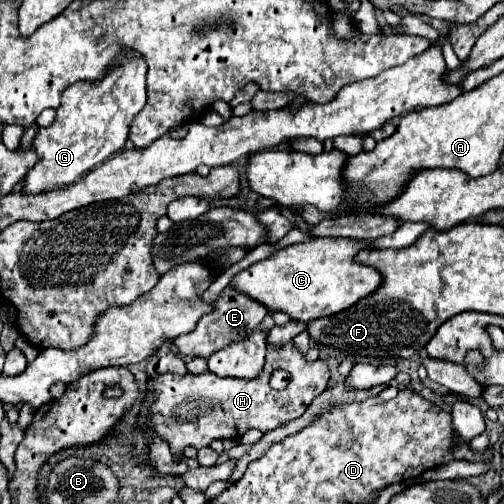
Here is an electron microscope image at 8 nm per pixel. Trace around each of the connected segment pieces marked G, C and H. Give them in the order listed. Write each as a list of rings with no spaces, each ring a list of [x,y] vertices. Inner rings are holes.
[[[122,48],[122,60],[106,70],[102,80],[76,82],[62,94],[62,102],[56,108],[56,120],[40,128],[32,148],[40,160],[24,176],[22,192],[42,194],[46,190],[74,184],[88,170],[106,162],[116,154],[126,138],[132,118],[146,104],[146,60],[130,48]]]
[[[314,238],[310,242],[292,244],[238,272],[230,286],[266,306],[270,314],[284,312],[292,320],[306,324],[342,312],[378,288],[382,282],[380,272],[364,264],[354,264],[354,256],[362,248],[368,246],[348,238]]]
[[[288,342],[282,350],[268,350],[264,372],[254,380],[220,378],[212,372],[204,372],[200,376],[194,376],[194,374],[176,376],[170,372],[168,374],[154,374],[148,378],[148,386],[152,388],[154,402],[148,408],[146,428],[154,428],[158,438],[168,442],[172,454],[182,454],[182,450],[188,446],[194,446],[194,448],[210,446],[210,442],[214,438],[238,438],[238,436],[242,436],[242,426],[254,426],[260,432],[270,432],[270,430],[278,428],[280,424],[286,424],[294,418],[300,418],[306,412],[306,408],[312,404],[312,400],[324,392],[328,378],[330,378],[330,370],[328,370],[326,362],[316,360],[314,364],[306,364],[304,354],[300,354],[292,342]],[[276,368],[290,372],[290,382],[284,390],[274,390],[270,386],[270,376]]]

